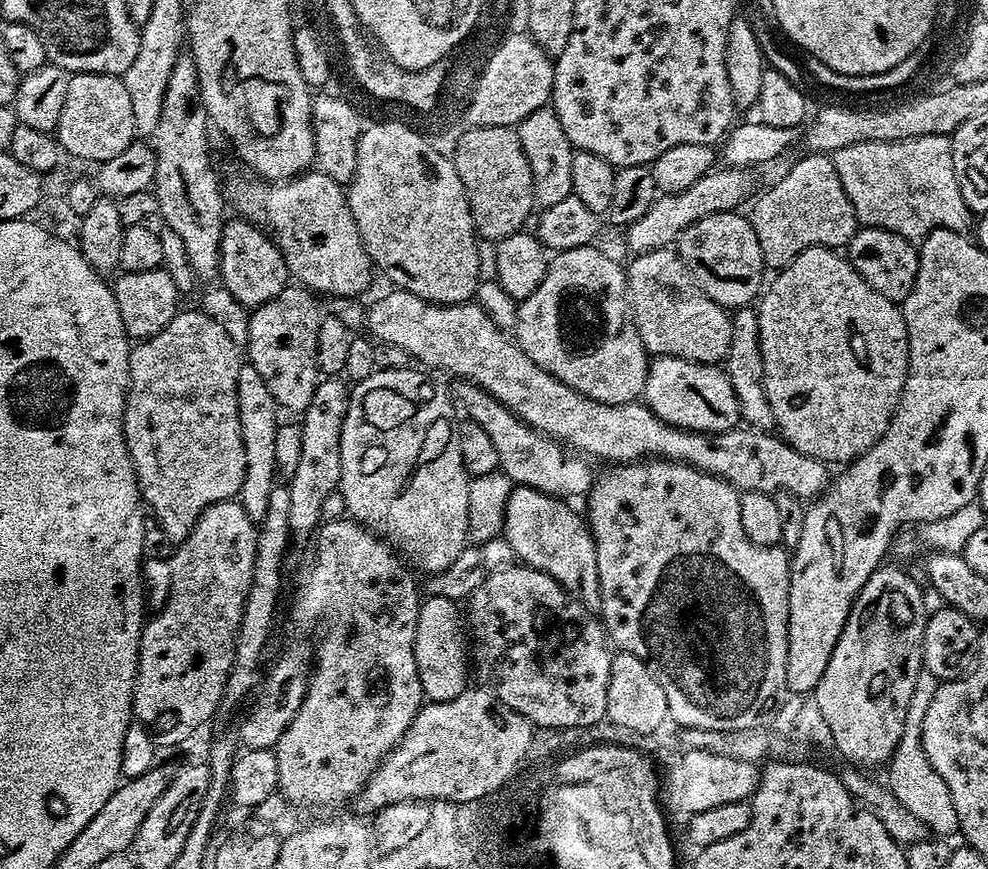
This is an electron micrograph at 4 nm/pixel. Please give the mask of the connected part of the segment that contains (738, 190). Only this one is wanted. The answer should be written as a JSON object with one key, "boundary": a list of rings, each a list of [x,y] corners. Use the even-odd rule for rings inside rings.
{"boundary":[[[736,170],[720,171],[713,171],[703,183],[680,196],[661,195],[653,208],[637,224],[627,229],[628,248],[632,254],[657,252],[659,248],[668,248],[675,245],[681,232],[685,232],[695,221],[719,212],[737,211],[744,200],[744,180],[740,177],[743,175]]]}

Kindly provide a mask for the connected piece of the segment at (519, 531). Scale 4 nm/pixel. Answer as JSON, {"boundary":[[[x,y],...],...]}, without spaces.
{"boundary":[[[516,486],[505,510],[503,535],[508,536],[508,544],[521,556],[527,567],[551,578],[560,584],[571,597],[577,596],[588,608],[603,609],[604,599],[600,589],[600,571],[598,570],[598,554],[596,541],[589,525],[580,521],[580,516],[563,499],[548,496],[538,489]]]}

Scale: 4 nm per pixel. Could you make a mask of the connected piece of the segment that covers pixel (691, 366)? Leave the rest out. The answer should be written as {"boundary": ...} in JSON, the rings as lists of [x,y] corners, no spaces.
{"boundary":[[[673,356],[653,359],[648,366],[648,381],[644,387],[643,403],[652,413],[672,428],[706,436],[721,436],[724,432],[734,432],[741,427],[740,402],[732,380],[723,367],[715,364],[697,364],[694,360],[679,360]]]}

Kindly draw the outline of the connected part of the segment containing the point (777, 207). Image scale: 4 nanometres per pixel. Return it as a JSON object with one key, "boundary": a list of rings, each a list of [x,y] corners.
{"boundary":[[[811,154],[803,158],[797,159],[790,174],[778,186],[767,189],[763,193],[765,196],[757,202],[756,209],[750,212],[754,234],[758,234],[758,242],[762,242],[764,262],[769,269],[789,268],[802,253],[811,248],[847,249],[856,233],[862,228],[854,206],[842,186],[842,178],[836,169],[835,159],[831,155],[813,156]]]}

